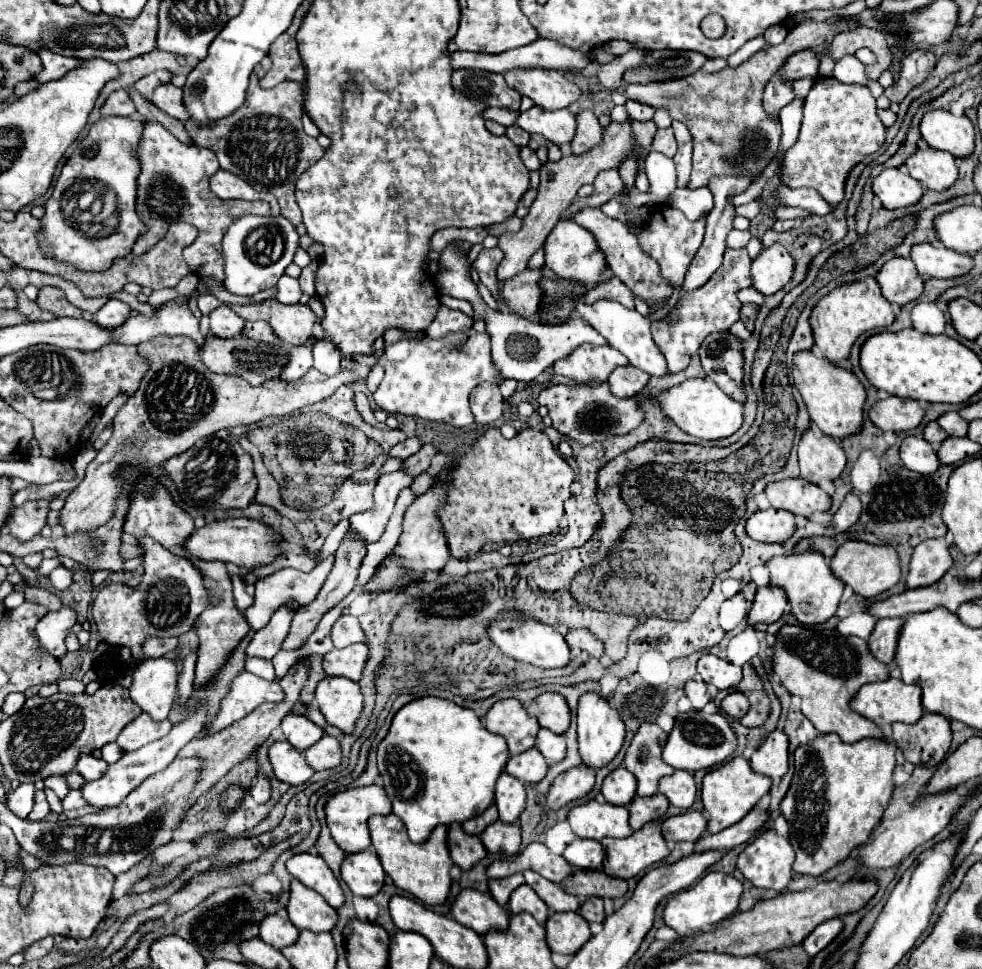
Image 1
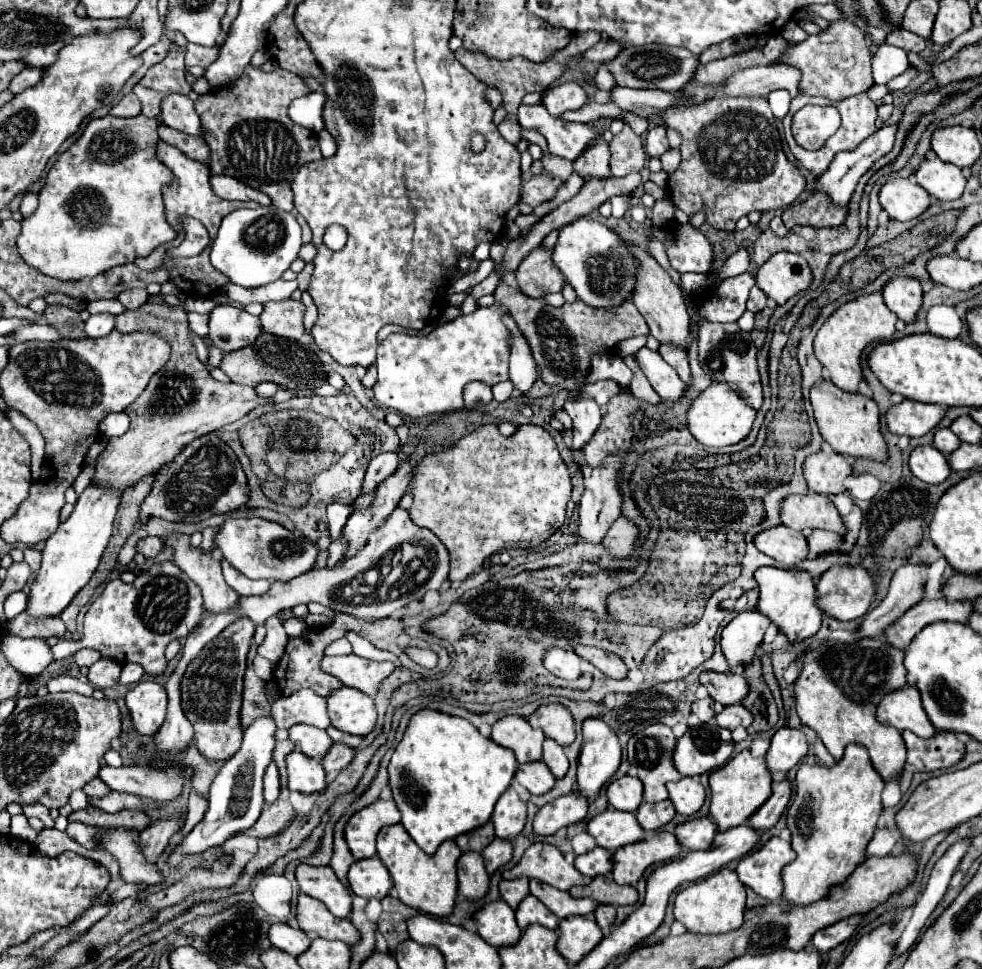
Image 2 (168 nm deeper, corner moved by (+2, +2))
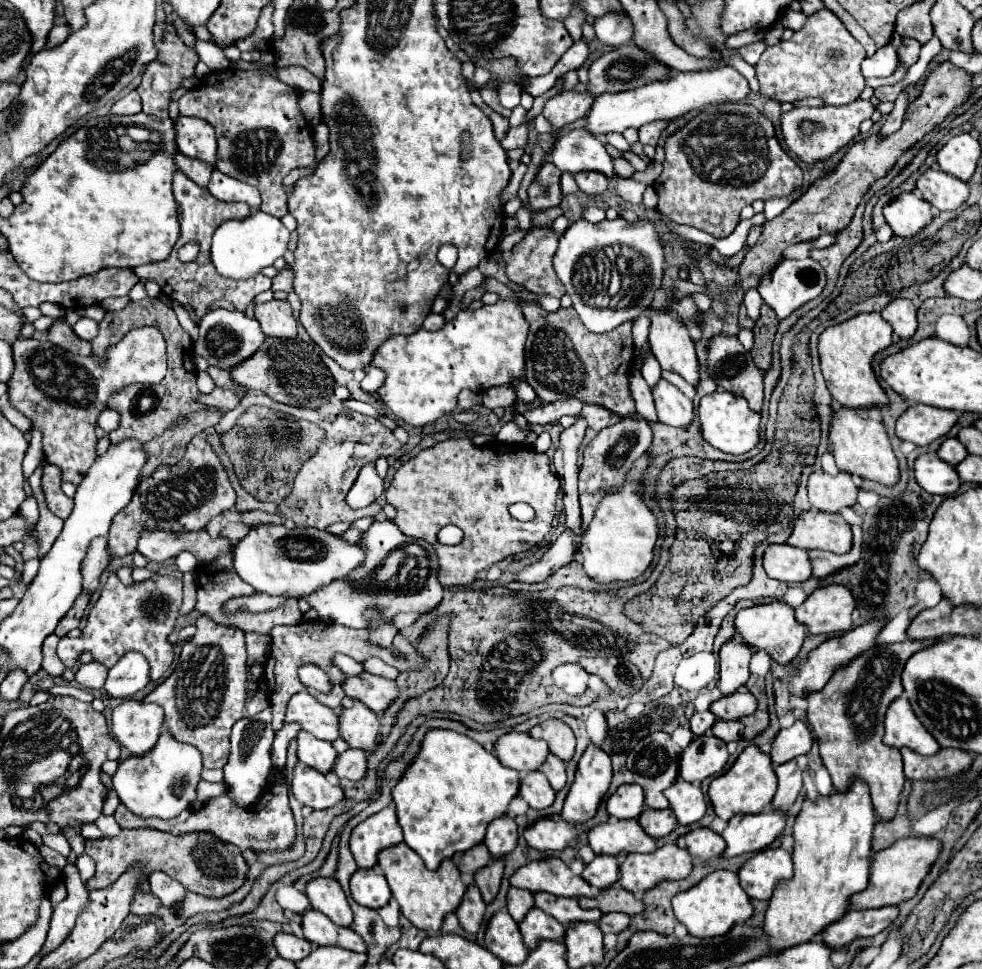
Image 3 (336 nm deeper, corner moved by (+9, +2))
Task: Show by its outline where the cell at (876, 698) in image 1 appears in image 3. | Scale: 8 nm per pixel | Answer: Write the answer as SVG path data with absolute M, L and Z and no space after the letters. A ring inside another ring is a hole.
M905 697L895 699L885 715L885 743L895 749L911 749L919 755L935 755L941 747L927 735L927 729L915 719L911 705Z

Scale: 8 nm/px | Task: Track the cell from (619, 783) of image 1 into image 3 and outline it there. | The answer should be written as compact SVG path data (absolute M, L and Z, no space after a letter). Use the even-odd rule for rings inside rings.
M621 785L607 801L607 811L615 819L637 819L643 813L645 793L639 785Z

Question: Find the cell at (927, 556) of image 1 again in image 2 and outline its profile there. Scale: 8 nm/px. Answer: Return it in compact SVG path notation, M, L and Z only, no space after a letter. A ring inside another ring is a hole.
M912 563L912 565L902 565L896 569L890 591L884 597L884 601L866 613L866 617L860 623L860 635L862 637L874 637L882 635L882 627L890 625L902 611L910 609L914 603L922 601L924 591L926 591L926 575L928 575L930 565L928 563Z

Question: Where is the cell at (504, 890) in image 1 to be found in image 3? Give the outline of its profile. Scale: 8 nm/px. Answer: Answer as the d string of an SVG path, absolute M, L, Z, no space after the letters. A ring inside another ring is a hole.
M511 887L509 893L507 893L507 909L511 913L511 917L521 923L523 917L527 915L529 909L533 909L535 905L535 899L529 891L519 891L517 887Z

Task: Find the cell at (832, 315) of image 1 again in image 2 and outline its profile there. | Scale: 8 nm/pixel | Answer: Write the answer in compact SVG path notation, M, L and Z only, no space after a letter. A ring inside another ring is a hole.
M880 293L860 295L844 305L840 305L820 327L814 339L814 353L820 359L820 363L826 369L826 375L834 385L838 385L844 391L858 391L858 381L862 379L860 371L860 353L864 347L872 341L884 341L894 335L894 323L896 315L884 305Z

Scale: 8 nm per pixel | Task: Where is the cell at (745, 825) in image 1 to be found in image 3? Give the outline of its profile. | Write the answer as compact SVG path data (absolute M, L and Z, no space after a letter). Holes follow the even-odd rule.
M789 761L775 767L775 773L777 773L779 787L773 797L773 807L789 809L803 787L803 769L799 769L795 761Z

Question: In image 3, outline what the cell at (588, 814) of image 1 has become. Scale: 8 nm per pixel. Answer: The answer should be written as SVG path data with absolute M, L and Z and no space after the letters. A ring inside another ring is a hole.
M635 819L607 821L589 831L589 845L595 855L625 857L629 853L653 853L655 841L641 829Z

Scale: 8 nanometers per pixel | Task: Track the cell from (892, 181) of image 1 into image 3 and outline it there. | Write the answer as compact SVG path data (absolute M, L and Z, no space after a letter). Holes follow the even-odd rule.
M917 191L899 195L889 205L885 205L883 213L893 233L903 239L915 237L935 217L933 207Z

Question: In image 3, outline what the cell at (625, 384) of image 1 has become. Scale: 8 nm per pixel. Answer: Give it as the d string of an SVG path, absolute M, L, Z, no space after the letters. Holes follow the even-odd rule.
M565 399L565 401L555 401L555 403L545 403L539 407L533 407L525 413L525 419L531 425L551 425L559 421L563 415L579 415L581 403L577 399Z

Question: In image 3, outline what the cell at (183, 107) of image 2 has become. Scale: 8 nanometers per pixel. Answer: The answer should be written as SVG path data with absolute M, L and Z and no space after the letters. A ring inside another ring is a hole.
M179 117L175 121L175 129L179 133L179 151L191 159L201 159L215 167L217 161L217 141L215 131L207 121Z

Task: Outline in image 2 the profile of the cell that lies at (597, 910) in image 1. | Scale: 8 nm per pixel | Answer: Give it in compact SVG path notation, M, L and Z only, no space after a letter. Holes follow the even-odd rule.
M598 905L594 911L594 919L602 929L608 929L614 923L614 917L616 917L614 905Z

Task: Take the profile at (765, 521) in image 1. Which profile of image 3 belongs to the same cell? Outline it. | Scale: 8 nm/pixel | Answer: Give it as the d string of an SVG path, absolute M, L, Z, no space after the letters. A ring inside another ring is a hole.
M769 545L763 567L771 579L783 583L801 583L811 577L811 561L807 551L793 549L791 545Z

